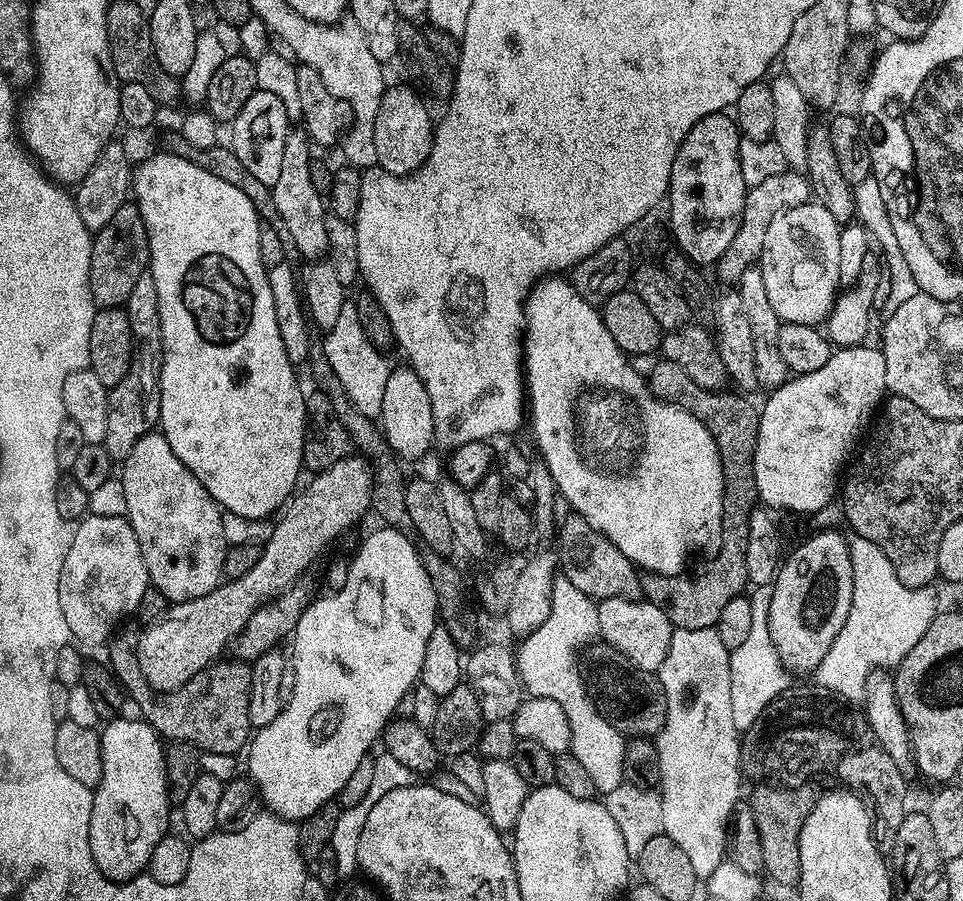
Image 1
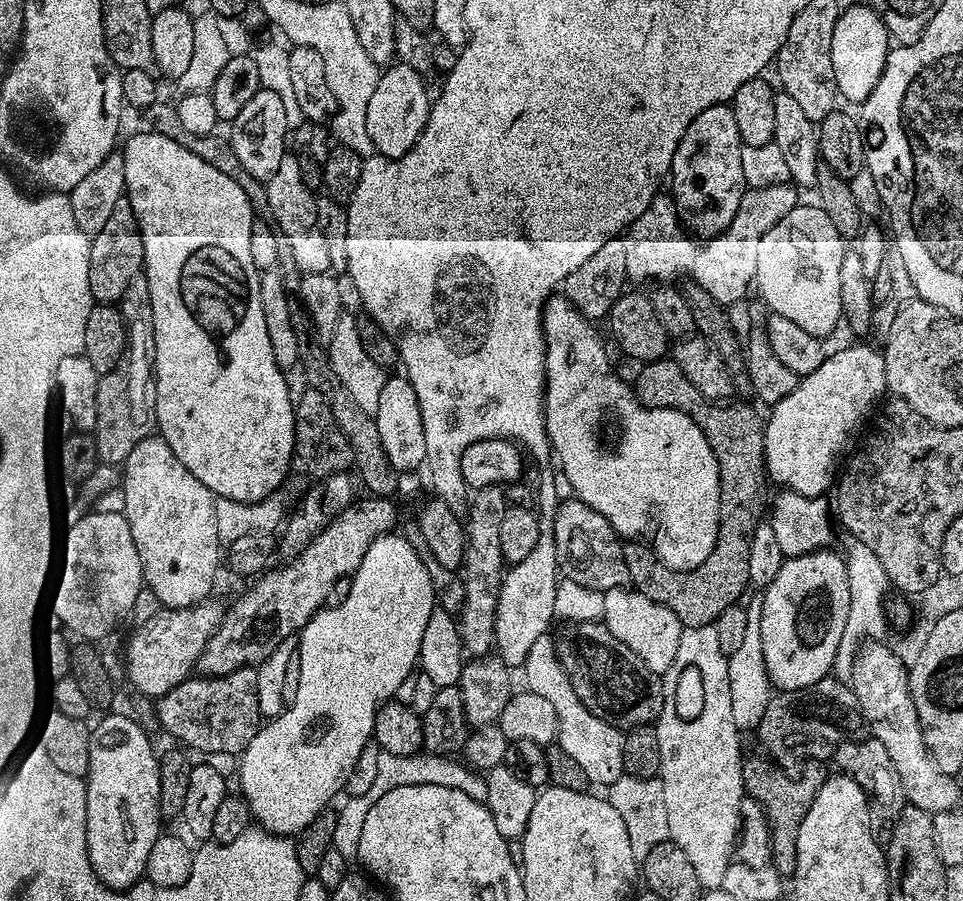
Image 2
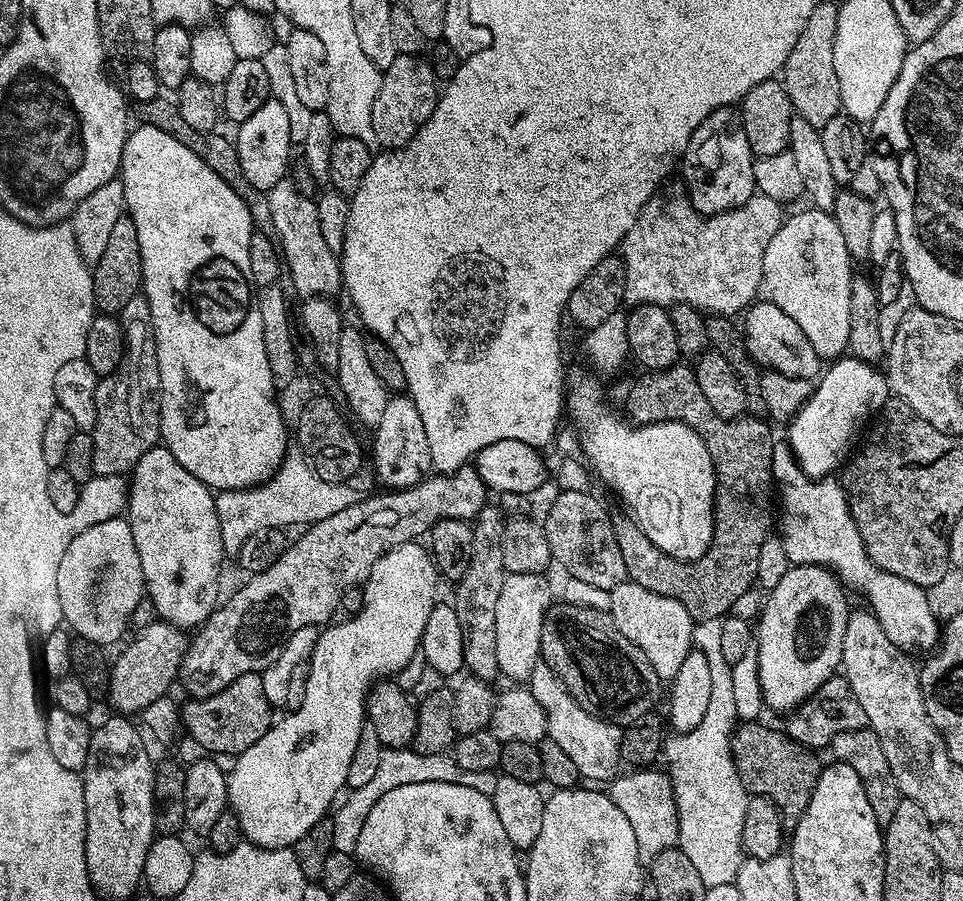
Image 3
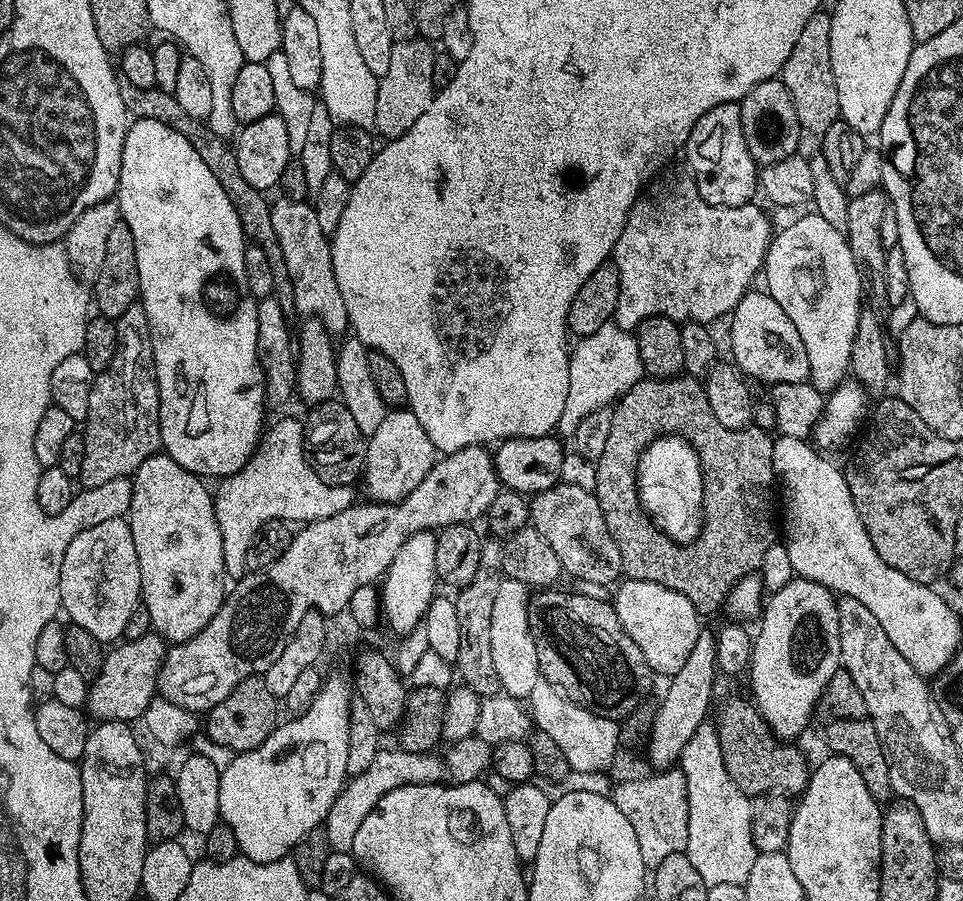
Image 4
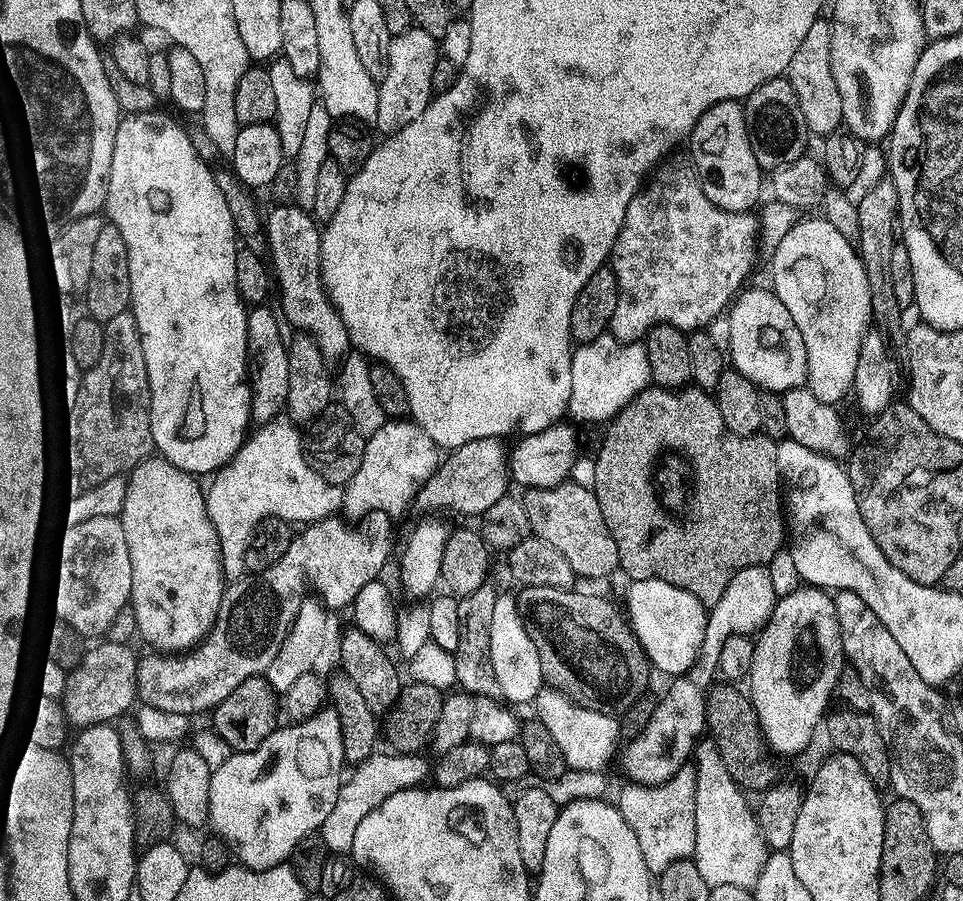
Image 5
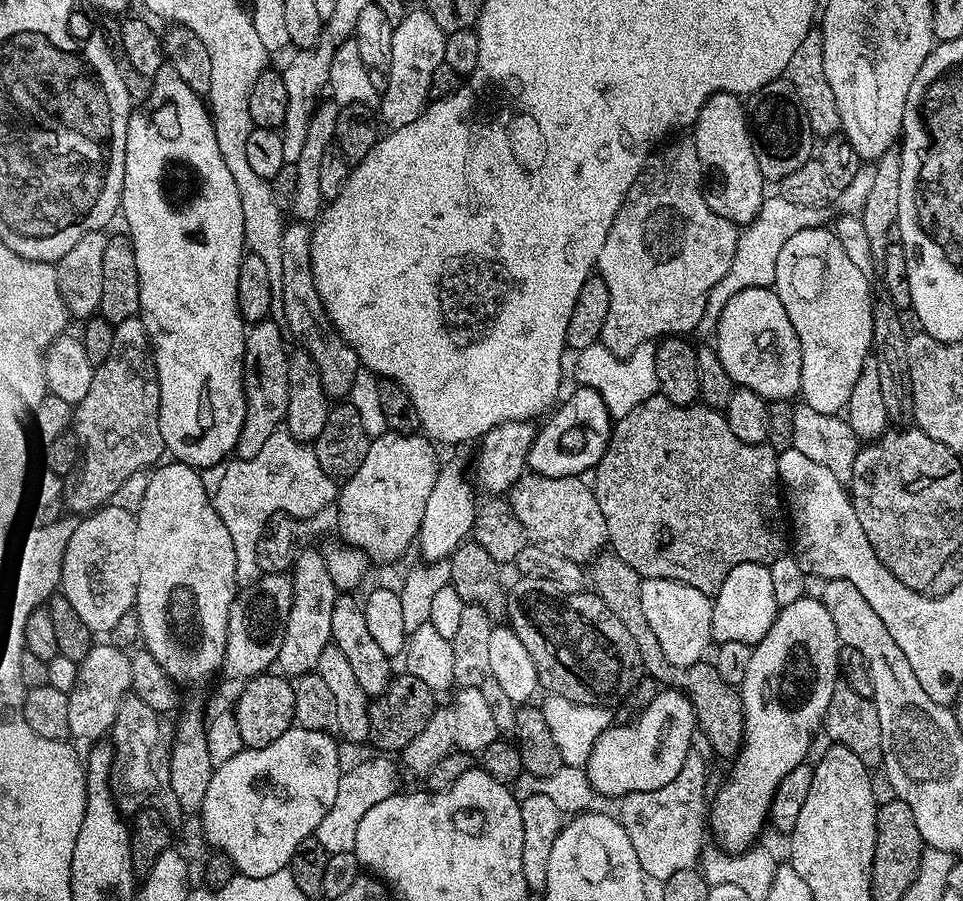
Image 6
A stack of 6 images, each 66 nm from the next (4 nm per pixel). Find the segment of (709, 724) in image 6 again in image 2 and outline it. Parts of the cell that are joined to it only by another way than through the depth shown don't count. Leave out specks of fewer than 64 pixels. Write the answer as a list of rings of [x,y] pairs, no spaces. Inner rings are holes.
[[[745,759],[744,762],[744,790],[760,804],[768,820],[770,850],[772,851],[771,865],[784,878],[791,877],[798,862],[798,830],[802,830],[802,818],[806,818],[806,810],[814,802],[816,792],[821,781],[795,780],[795,775],[789,774],[779,764],[771,759]]]

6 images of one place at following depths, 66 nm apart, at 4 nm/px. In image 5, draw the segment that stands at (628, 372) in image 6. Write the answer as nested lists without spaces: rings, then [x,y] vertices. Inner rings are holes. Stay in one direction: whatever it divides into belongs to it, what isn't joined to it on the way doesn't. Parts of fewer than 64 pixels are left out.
[[[605,334],[592,342],[576,344],[570,362],[570,402],[567,413],[588,424],[603,425],[651,384],[650,358],[646,358],[643,342],[621,342]]]

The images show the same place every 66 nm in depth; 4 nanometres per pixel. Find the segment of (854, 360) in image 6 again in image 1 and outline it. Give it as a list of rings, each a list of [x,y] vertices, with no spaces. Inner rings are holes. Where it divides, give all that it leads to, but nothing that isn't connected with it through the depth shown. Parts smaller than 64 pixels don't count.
[[[815,202],[794,206],[794,210],[786,210],[778,214],[774,222],[770,222],[769,228],[766,229],[766,238],[762,238],[758,267],[766,284],[767,297],[774,306],[775,314],[783,323],[820,326],[827,321],[841,287],[838,270],[838,238],[841,227],[842,225],[830,215],[830,210],[826,210],[826,206]]]

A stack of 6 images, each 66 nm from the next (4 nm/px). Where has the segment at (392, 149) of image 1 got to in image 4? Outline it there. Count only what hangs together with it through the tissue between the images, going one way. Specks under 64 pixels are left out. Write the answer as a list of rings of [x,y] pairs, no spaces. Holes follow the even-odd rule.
[[[400,38],[393,43],[390,50],[390,66],[387,68],[386,74],[379,77],[380,85],[378,86],[378,102],[374,110],[374,122],[376,123],[375,131],[381,132],[384,138],[395,138],[406,134],[406,130],[410,130],[410,126],[414,126],[414,122],[418,122],[418,118],[422,118],[422,114],[426,114],[434,95],[432,79],[434,78],[436,52],[433,45],[423,38],[404,39],[408,38]]]

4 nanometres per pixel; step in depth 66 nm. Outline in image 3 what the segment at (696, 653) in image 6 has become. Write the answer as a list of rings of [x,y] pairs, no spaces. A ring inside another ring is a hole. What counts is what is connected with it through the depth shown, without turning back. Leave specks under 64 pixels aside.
[[[631,582],[614,586],[610,589],[609,596],[612,597],[609,598],[606,608],[614,626],[618,626],[618,630],[626,634],[626,638],[630,638],[630,642],[634,642],[634,646],[638,646],[642,654],[646,654],[646,658],[650,658],[650,666],[654,666],[661,681],[671,682],[678,674],[688,652],[694,648],[694,621],[686,606],[682,606],[682,602],[674,598],[654,594]]]

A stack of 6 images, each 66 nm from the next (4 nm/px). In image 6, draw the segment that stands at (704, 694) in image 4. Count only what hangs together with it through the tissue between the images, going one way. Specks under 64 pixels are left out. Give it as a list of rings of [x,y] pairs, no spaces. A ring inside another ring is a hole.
[[[676,689],[659,691],[652,702],[627,724],[613,724],[599,736],[590,758],[585,764],[585,772],[593,793],[617,799],[627,793],[641,793],[645,790],[658,790],[666,786],[682,770],[686,754],[692,750],[692,738],[696,736],[696,715],[693,704]]]

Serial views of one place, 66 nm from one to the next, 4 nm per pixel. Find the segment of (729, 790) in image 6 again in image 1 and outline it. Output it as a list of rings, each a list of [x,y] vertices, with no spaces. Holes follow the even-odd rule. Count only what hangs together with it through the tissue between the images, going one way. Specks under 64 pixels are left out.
[[[820,532],[809,540],[804,540],[796,549],[783,557],[779,572],[770,585],[770,614],[768,629],[774,644],[774,650],[780,659],[780,665],[789,674],[812,672],[819,669],[822,658],[834,646],[834,638],[850,614],[850,602],[854,594],[854,566],[850,566],[850,550],[847,539],[836,532]]]

